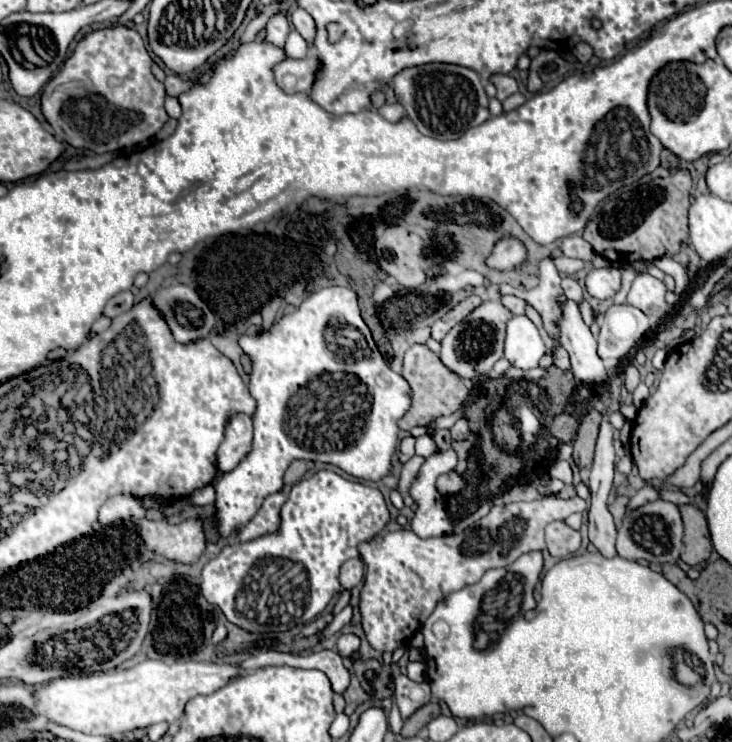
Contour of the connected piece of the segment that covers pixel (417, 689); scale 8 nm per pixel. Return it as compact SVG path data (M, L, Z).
M395 674L395 702L401 710L401 718L407 720L415 710L431 700L431 688L427 682L411 682L403 674Z

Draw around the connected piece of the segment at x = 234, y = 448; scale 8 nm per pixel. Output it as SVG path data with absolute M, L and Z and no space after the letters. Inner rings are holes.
M233 414L225 428L225 440L217 452L217 464L221 472L233 470L241 458L249 452L253 438L253 422L247 414Z

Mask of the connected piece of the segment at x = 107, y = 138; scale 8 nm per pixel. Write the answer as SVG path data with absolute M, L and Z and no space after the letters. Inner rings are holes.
M117 24L111 28L99 28L85 34L71 56L65 60L61 72L45 86L41 94L41 112L51 124L53 134L79 150L91 150L95 154L129 148L153 138L169 120L163 100L167 96L163 82L151 72L151 56L137 30Z

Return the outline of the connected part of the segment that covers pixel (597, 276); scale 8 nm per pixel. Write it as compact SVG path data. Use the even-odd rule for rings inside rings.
M593 268L587 278L585 278L585 284L587 284L587 292L593 296L593 298L613 298L617 294L617 290L621 288L621 270L619 268Z

